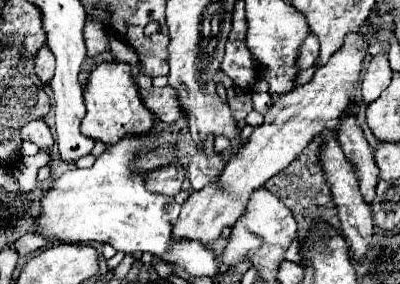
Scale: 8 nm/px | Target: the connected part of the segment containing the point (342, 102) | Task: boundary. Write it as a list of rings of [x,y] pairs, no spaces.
[[[370,26],[370,34],[366,38],[348,34],[344,46],[330,58],[326,66],[320,66],[316,70],[314,78],[308,84],[288,92],[284,98],[270,106],[270,110],[264,114],[264,124],[254,128],[250,140],[240,150],[240,154],[224,168],[218,182],[192,192],[192,196],[182,204],[180,218],[172,228],[172,238],[196,240],[204,242],[204,246],[218,240],[222,228],[232,226],[240,218],[250,194],[272,176],[282,172],[286,166],[290,166],[290,162],[310,144],[314,136],[318,136],[326,126],[332,126],[340,118],[340,114],[348,106],[348,98],[358,86],[368,42],[374,32],[376,28]]]

